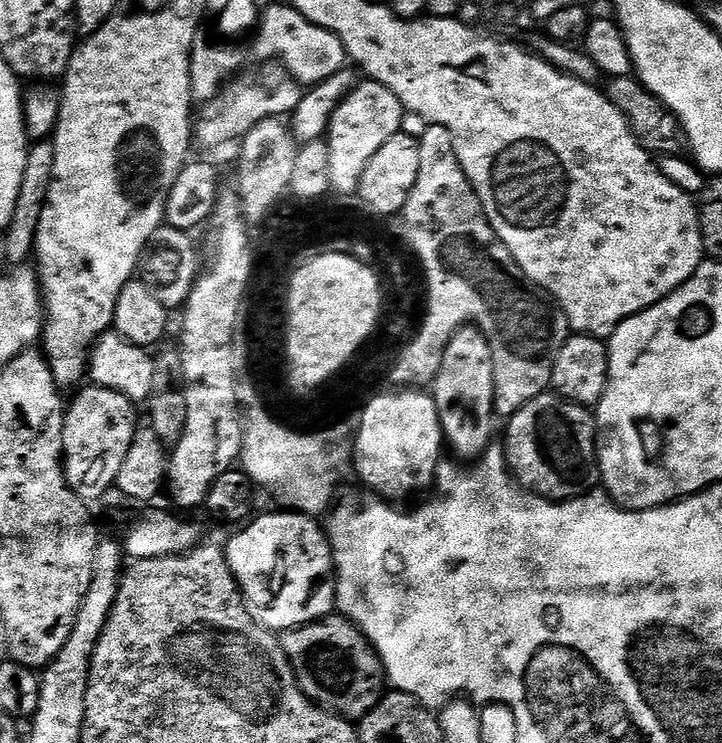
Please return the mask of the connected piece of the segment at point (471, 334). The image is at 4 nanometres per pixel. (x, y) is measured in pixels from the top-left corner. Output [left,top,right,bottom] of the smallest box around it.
[430,326,494,462]

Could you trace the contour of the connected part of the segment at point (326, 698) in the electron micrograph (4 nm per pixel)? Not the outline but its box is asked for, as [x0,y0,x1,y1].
[279,614,384,718]

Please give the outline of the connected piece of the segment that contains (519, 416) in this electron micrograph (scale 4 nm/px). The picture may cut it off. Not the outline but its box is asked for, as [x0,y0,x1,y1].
[502,390,601,500]

